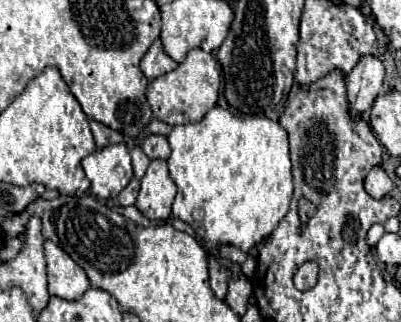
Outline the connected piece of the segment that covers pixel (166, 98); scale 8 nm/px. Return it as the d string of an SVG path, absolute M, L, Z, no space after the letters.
M193 48L173 72L163 74L149 84L147 100L153 108L155 118L167 122L169 126L189 124L201 120L217 104L219 84L221 84L221 74L213 54L207 54L201 48Z

